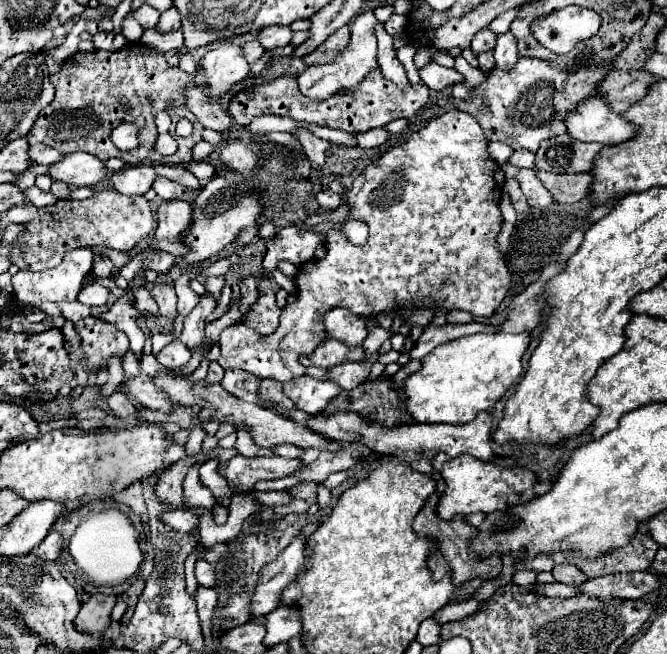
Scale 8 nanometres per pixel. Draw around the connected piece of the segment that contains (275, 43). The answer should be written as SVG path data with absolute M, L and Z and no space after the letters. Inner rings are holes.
M276 25L276 27L264 27L264 29L258 33L258 37L256 37L256 41L258 41L264 49L286 47L286 45L290 43L290 39L292 39L290 27L280 27L280 25Z

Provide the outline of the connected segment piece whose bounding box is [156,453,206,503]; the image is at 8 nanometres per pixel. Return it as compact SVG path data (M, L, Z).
M204 453L196 455L196 457L186 457L186 459L180 459L178 463L174 463L172 467L168 467L160 477L158 477L158 483L156 483L156 495L162 499L162 501L168 501L168 503L182 503L182 481L188 473L188 469L200 461L200 459L206 459Z

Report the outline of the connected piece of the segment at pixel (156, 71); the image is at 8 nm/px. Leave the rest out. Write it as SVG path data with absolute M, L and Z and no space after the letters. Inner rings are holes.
M128 43L124 49L120 51L90 51L90 53L74 53L72 57L68 57L62 63L62 69L58 73L52 75L52 85L56 89L56 95L52 99L52 103L48 107L44 107L44 111L40 111L32 131L28 133L28 143L46 143L48 147L60 151L60 153L74 153L74 151L84 151L90 155L96 155L98 159L108 159L108 157L118 157L124 159L128 165L140 165L140 163L188 163L192 159L192 147L202 139L202 125L196 121L196 117L184 107L184 89L186 83L190 81L192 75L184 73L180 67L170 67L166 63L164 53L158 53L152 47L146 47L142 43ZM170 103L174 103L174 107L168 111L172 117L172 125L170 125L170 135L176 139L178 143L178 151L172 157L164 157L160 153L154 151L154 141L158 139L158 131L156 131L156 123L154 123L154 115L158 111L164 111L170 107ZM180 119L188 119L194 125L194 131L190 137L178 137L176 135L176 123ZM130 121L136 123L140 127L138 139L140 145L134 151L120 151L112 139L110 133L114 127L118 127L120 123Z

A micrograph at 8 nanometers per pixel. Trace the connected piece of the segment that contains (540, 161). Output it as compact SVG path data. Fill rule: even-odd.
M568 133L540 143L536 151L536 169L548 173L586 173L592 171L592 159L600 153L600 143L582 143Z

